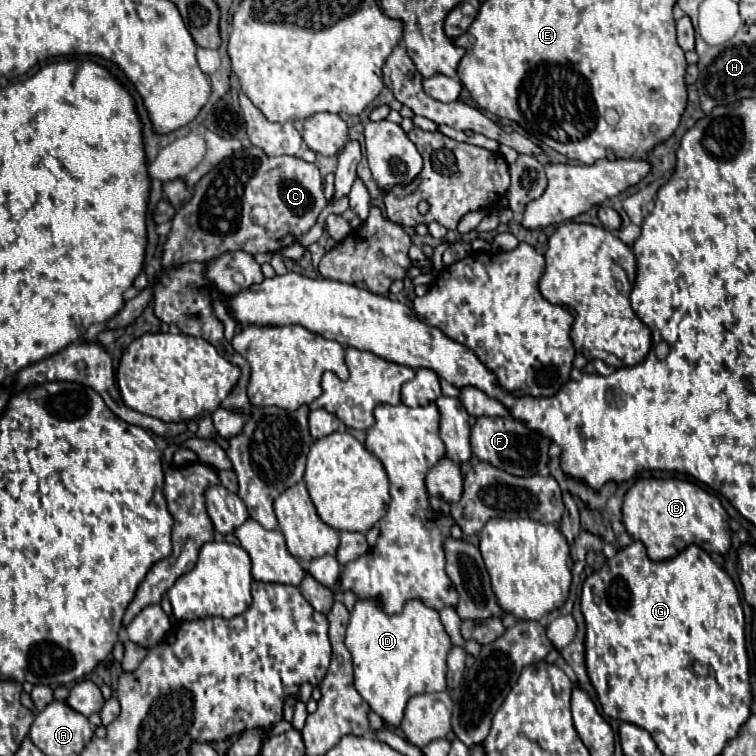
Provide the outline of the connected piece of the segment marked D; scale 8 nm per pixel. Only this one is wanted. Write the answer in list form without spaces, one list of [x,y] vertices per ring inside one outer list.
[[[358,601],[350,613],[350,623],[346,631],[346,647],[354,661],[354,687],[370,709],[380,715],[388,725],[400,727],[404,719],[404,709],[410,697],[420,693],[446,691],[446,655],[452,647],[448,633],[444,631],[438,611],[422,605],[422,601],[408,601],[400,615],[386,615],[378,605],[370,601]]]

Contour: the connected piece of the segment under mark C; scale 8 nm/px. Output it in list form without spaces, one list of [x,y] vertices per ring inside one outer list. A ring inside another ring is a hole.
[[[258,147],[240,149],[230,155],[222,163],[218,163],[212,171],[208,171],[192,189],[192,199],[184,203],[174,219],[172,233],[164,245],[162,267],[174,267],[186,261],[212,261],[230,251],[246,251],[246,253],[274,253],[292,243],[296,243],[318,219],[320,211],[328,205],[322,187],[322,175],[314,163],[306,163],[304,159],[292,155],[266,157],[266,153]],[[250,209],[264,209],[266,221],[258,223],[252,219]]]

